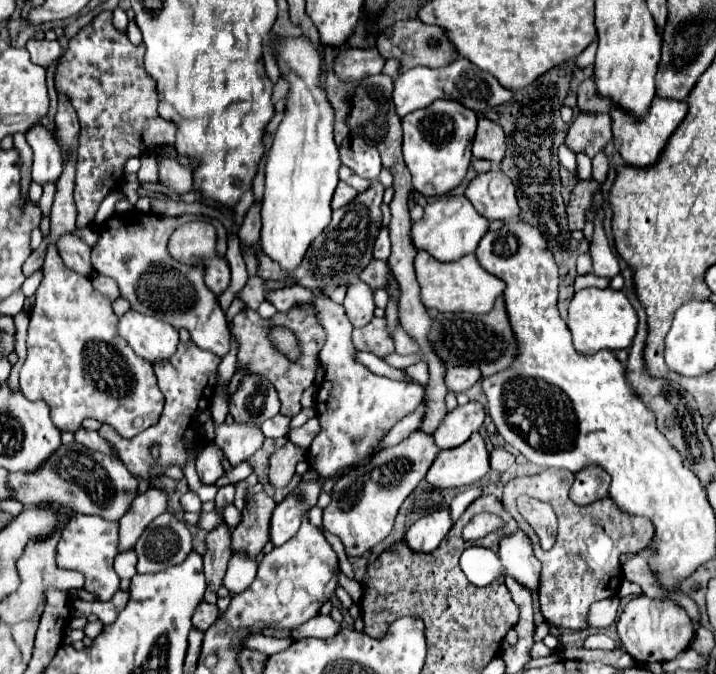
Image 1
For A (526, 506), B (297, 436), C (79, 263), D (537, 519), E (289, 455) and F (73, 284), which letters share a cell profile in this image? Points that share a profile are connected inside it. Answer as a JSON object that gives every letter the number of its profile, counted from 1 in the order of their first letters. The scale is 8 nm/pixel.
{"A":1,"B":2,"C":3,"D":1,"E":4,"F":5}

